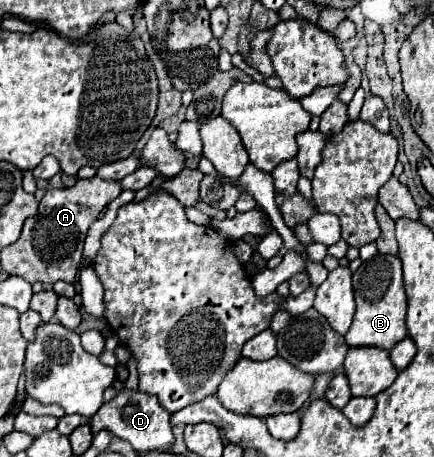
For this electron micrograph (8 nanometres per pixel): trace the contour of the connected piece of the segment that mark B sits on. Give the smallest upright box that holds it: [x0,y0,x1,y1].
[345,253,407,351]

